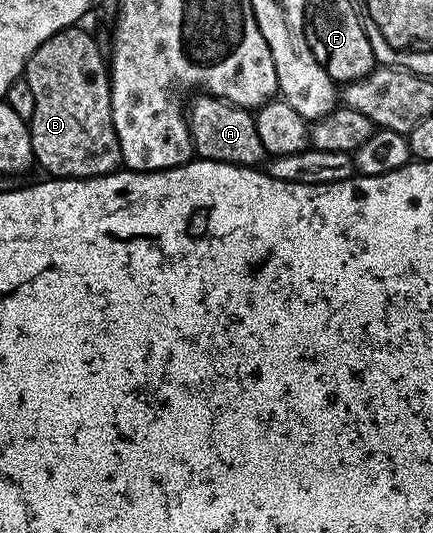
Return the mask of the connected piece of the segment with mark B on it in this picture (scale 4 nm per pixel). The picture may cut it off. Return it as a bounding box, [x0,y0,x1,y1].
[25,27,120,179]

